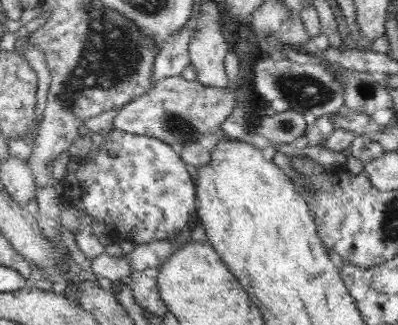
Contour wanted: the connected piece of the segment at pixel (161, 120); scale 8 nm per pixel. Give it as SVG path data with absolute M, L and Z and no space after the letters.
M181 75L161 79L150 91L119 109L113 122L114 129L151 136L172 146L181 155L196 184L194 177L198 167L204 167L204 163L212 161L212 149L222 141L220 126L234 111L235 105L242 103L239 96L244 76L238 75L235 89L206 86L197 79L188 81Z

